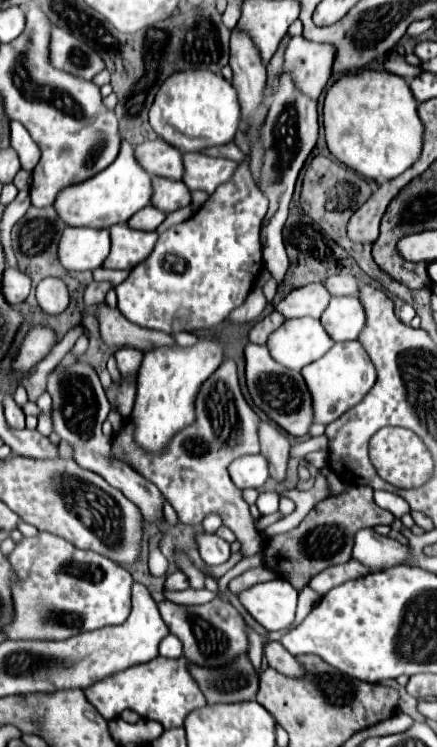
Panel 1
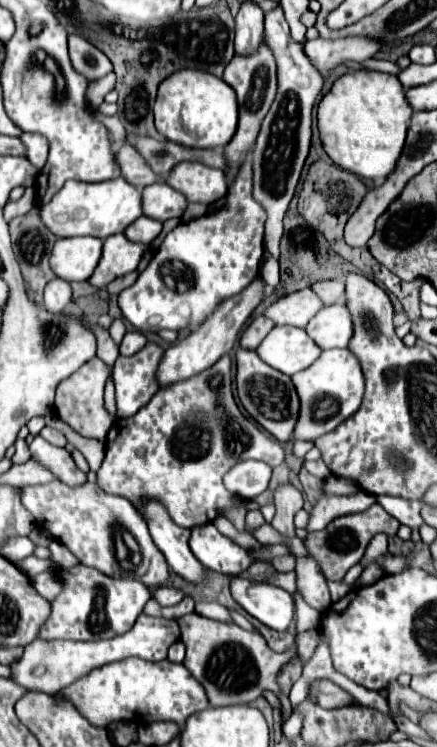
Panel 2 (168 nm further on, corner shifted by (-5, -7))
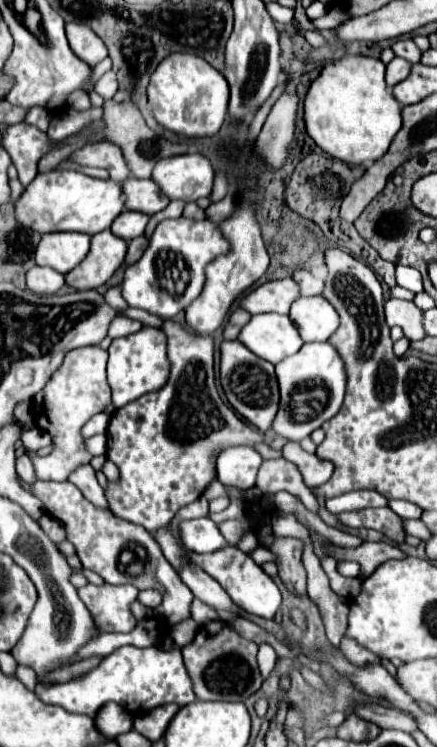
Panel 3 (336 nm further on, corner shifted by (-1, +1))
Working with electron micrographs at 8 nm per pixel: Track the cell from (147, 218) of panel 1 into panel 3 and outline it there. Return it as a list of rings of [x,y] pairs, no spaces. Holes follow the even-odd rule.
[[[124,210],[112,224],[112,232],[124,240],[132,240],[144,234],[144,228],[148,224],[148,218],[144,212],[134,212],[134,210]]]

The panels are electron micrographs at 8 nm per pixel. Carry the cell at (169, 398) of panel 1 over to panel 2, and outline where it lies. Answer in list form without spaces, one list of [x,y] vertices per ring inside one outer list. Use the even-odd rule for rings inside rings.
[[[256,276],[256,280],[252,280],[252,284],[246,286],[240,294],[222,300],[218,304],[218,308],[196,330],[192,330],[184,340],[172,344],[164,352],[164,358],[162,358],[160,368],[158,368],[160,386],[168,386],[168,384],[174,384],[178,380],[186,380],[186,378],[210,368],[210,364],[214,364],[220,356],[228,354],[230,348],[234,346],[234,342],[238,340],[238,332],[240,332],[242,324],[248,320],[252,310],[262,302],[264,286],[266,286],[264,278]]]

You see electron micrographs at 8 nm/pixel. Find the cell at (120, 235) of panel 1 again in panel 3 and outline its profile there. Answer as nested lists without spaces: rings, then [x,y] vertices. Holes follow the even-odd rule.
[[[112,230],[94,234],[86,260],[66,274],[66,284],[76,290],[92,290],[102,286],[120,268],[126,250],[128,242],[112,234]]]

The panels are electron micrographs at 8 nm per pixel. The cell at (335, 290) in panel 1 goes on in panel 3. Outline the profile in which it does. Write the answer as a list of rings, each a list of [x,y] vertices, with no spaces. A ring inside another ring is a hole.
[[[296,270],[292,278],[300,284],[300,294],[302,296],[318,296],[318,294],[322,294],[324,280],[312,276],[308,270]]]

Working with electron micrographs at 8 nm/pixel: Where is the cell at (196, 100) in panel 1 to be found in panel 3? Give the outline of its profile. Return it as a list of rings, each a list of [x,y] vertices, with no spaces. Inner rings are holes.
[[[170,54],[154,70],[148,86],[148,104],[156,122],[172,132],[204,138],[214,136],[226,120],[228,84],[222,72],[194,54]]]

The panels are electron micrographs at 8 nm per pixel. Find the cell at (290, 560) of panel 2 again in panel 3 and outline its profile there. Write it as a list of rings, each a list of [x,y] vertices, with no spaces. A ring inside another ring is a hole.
[[[276,536],[270,550],[276,554],[278,574],[282,582],[298,594],[306,594],[306,570],[302,566],[302,542],[298,538]]]

